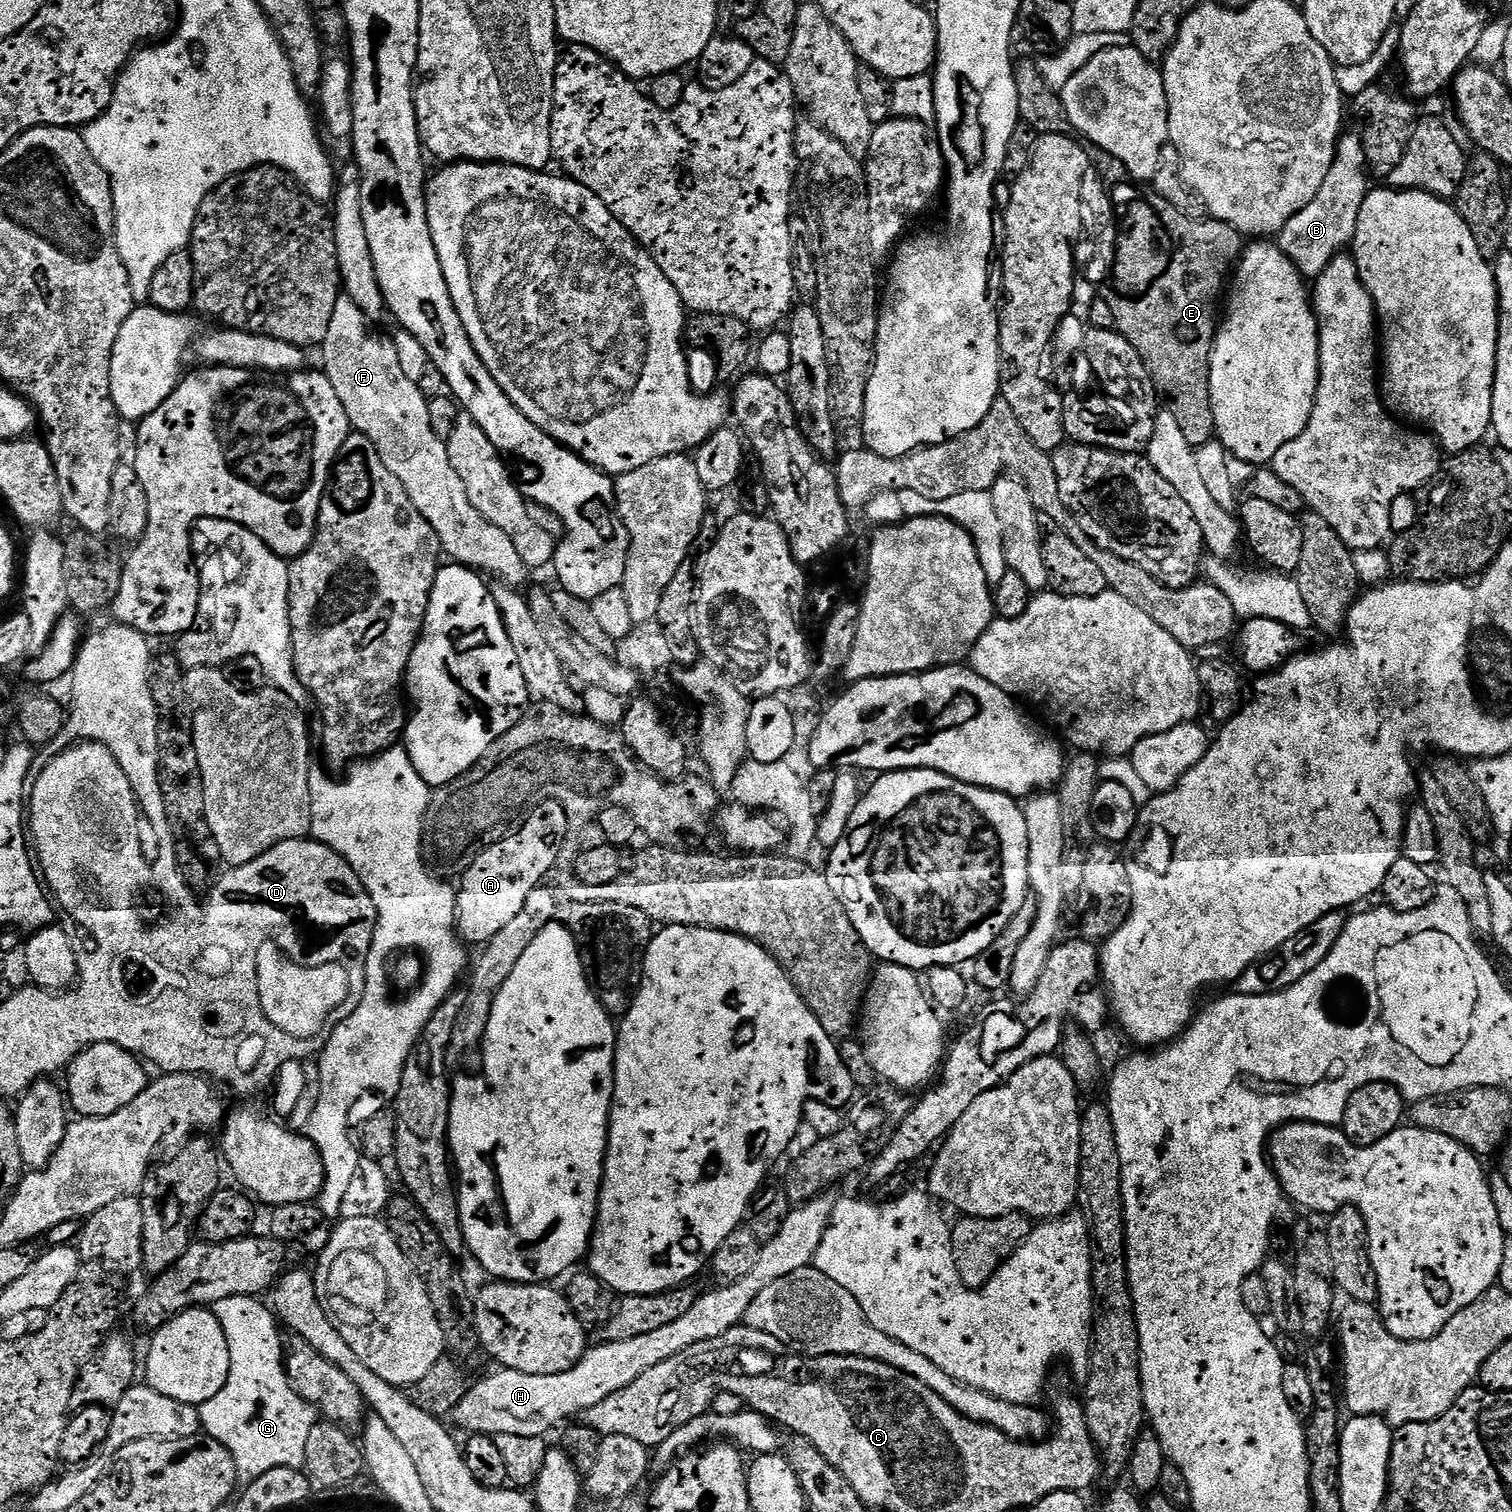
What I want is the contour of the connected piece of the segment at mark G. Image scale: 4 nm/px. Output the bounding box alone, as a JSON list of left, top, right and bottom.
[199,1296,318,1481]

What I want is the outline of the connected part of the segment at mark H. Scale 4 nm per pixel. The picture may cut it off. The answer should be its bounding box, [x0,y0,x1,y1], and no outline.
[450,1194,837,1438]

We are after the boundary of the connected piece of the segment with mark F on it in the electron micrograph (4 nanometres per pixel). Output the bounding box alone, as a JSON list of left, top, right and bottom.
[322,294,530,589]

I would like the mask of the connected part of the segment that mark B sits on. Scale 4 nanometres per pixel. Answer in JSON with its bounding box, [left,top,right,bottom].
[1278,131,1370,277]

